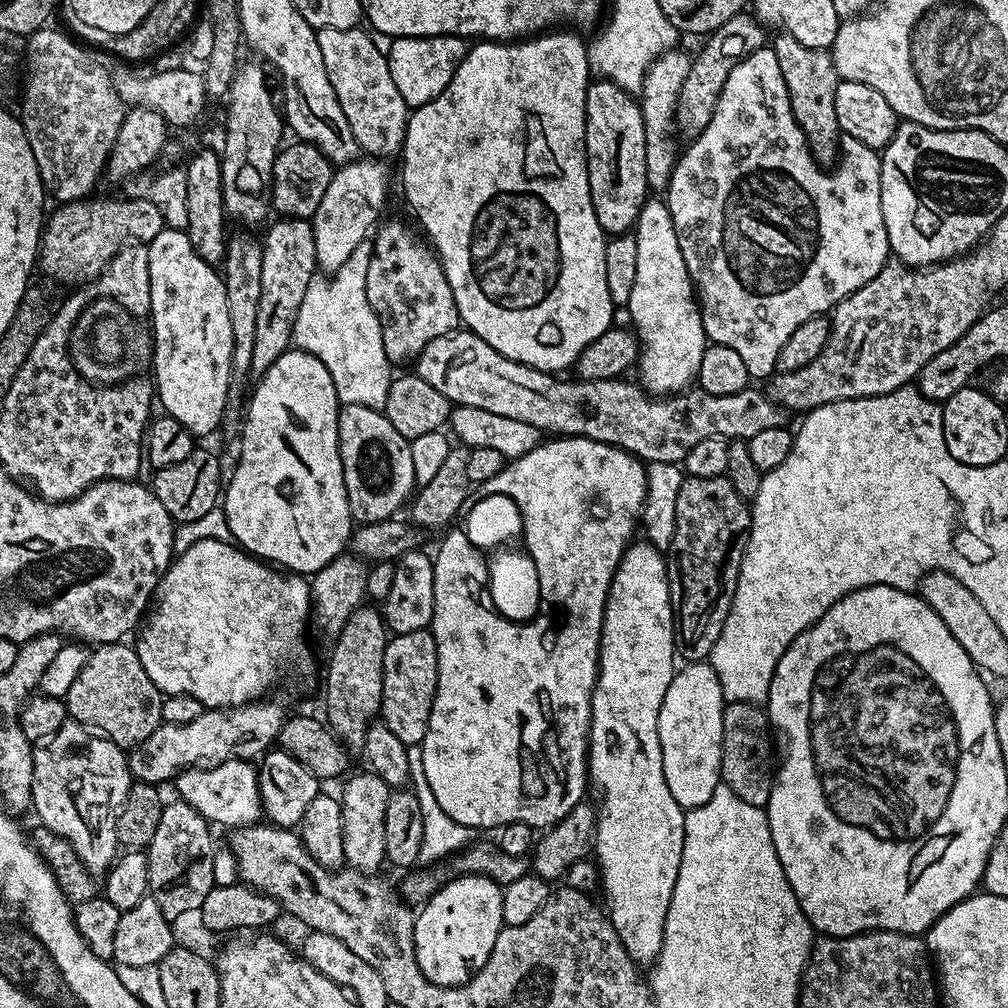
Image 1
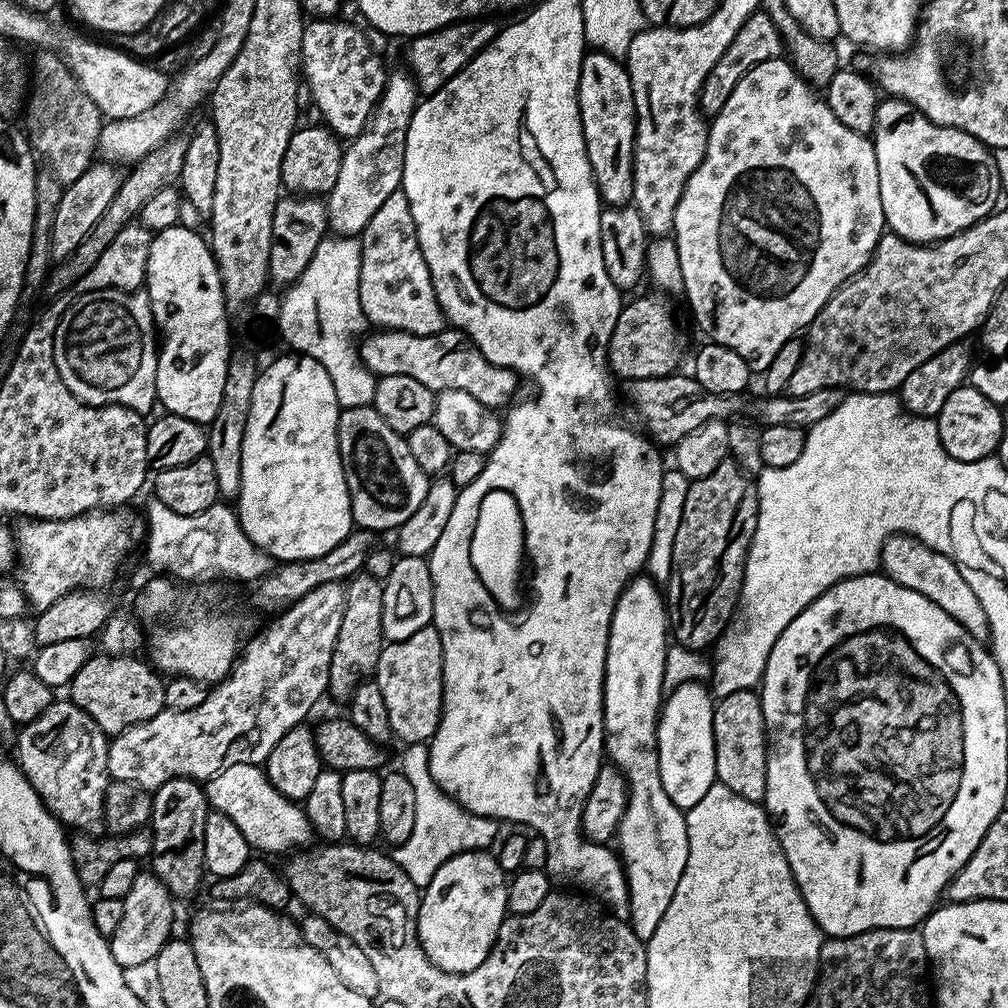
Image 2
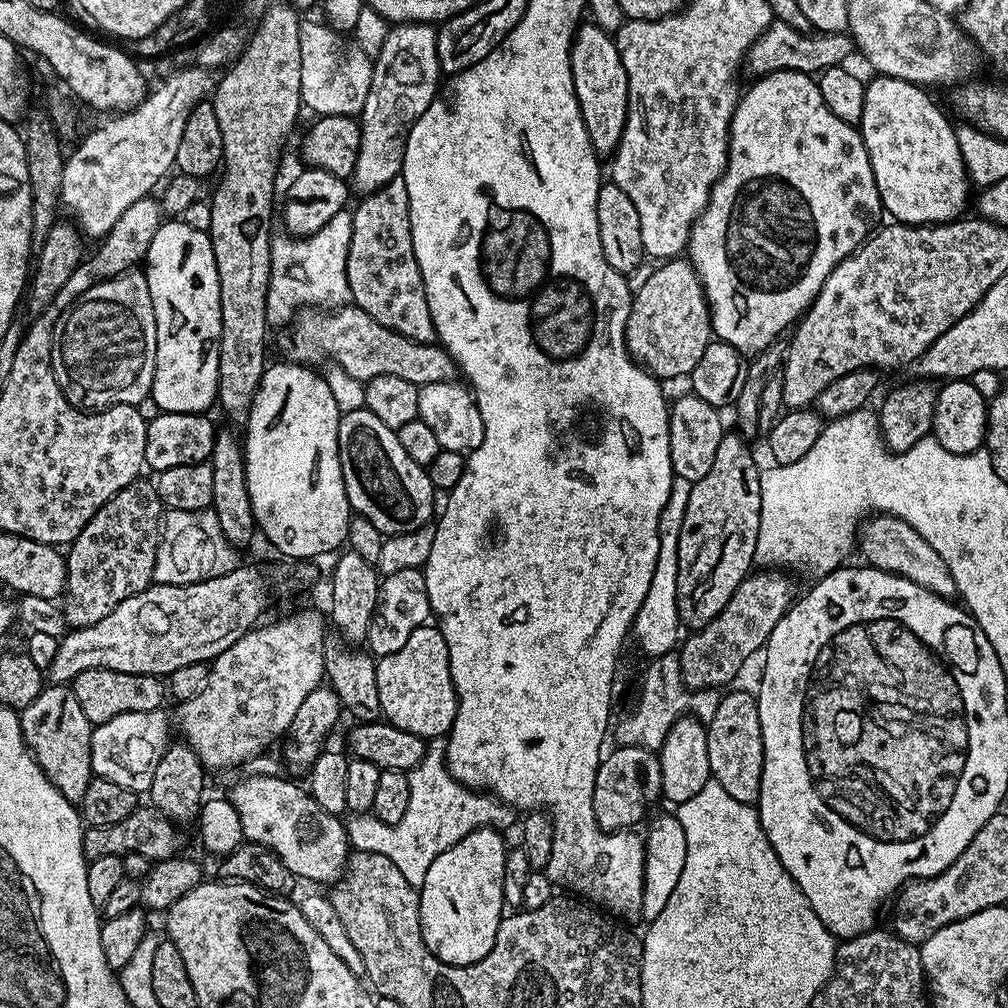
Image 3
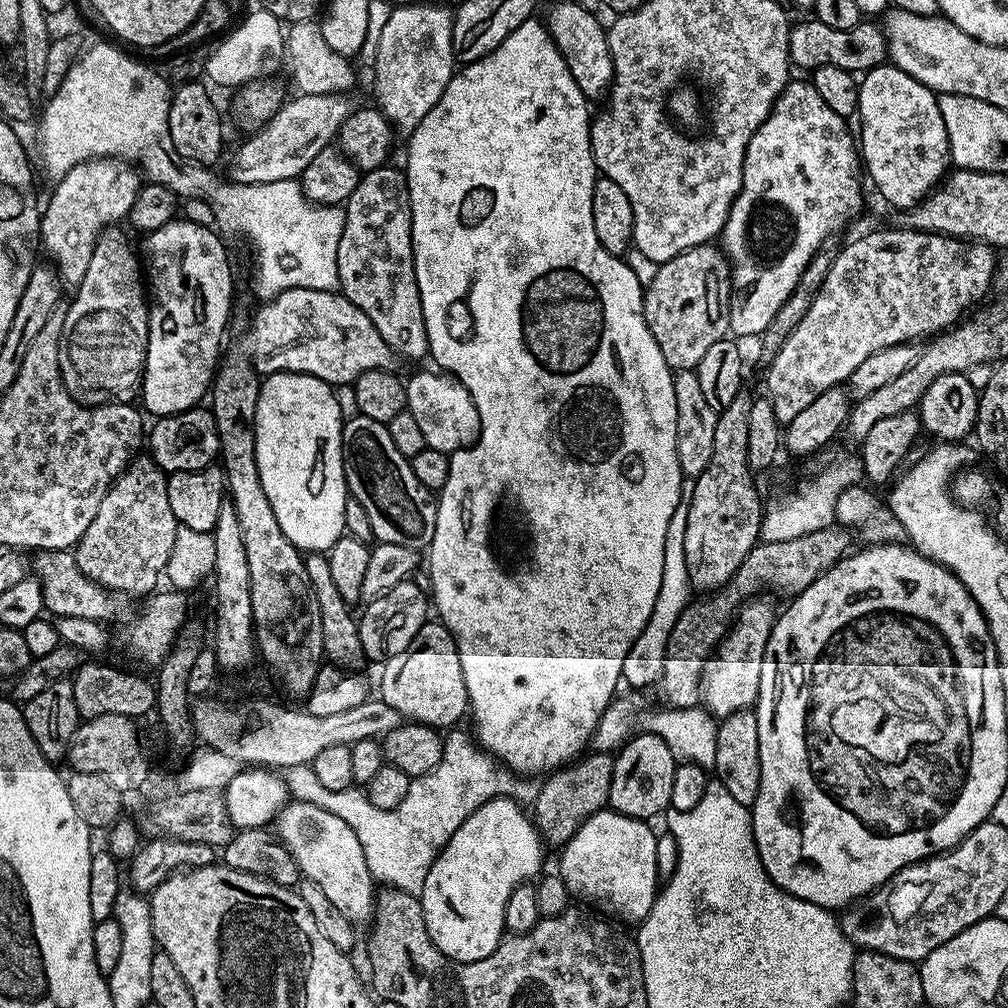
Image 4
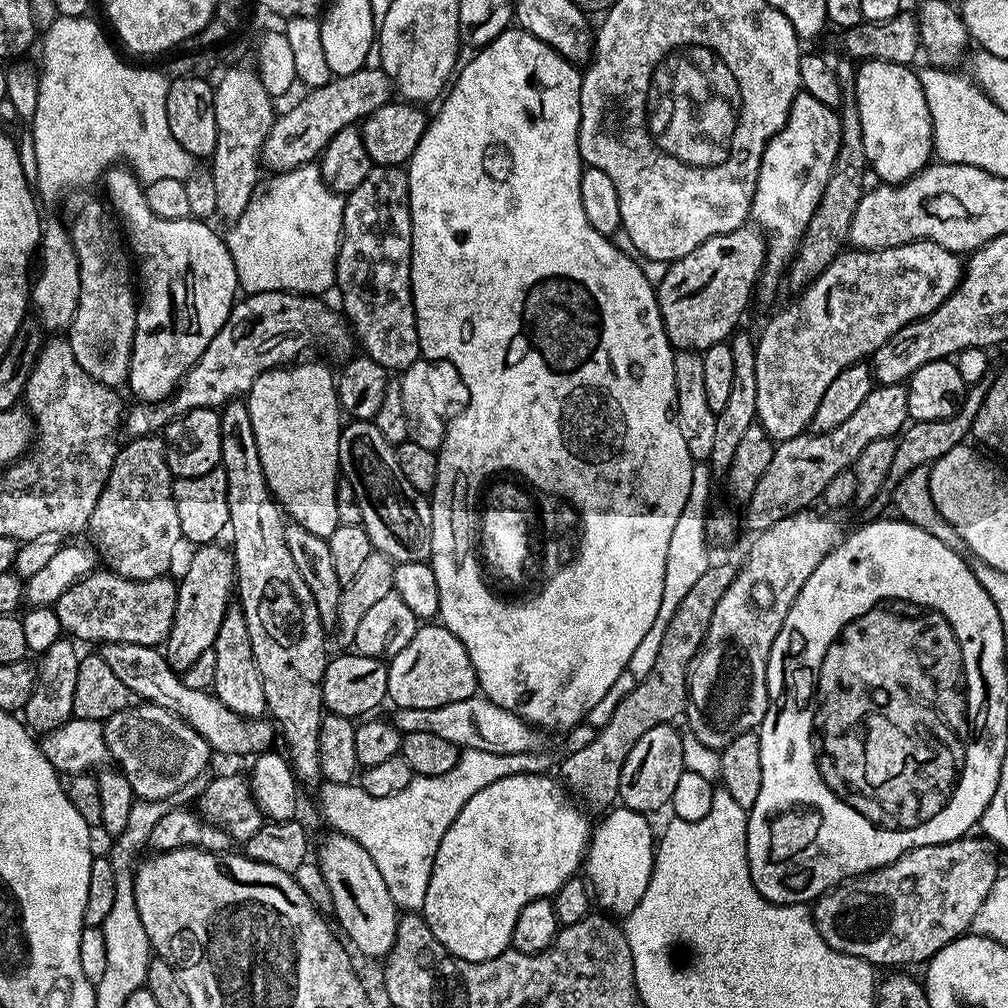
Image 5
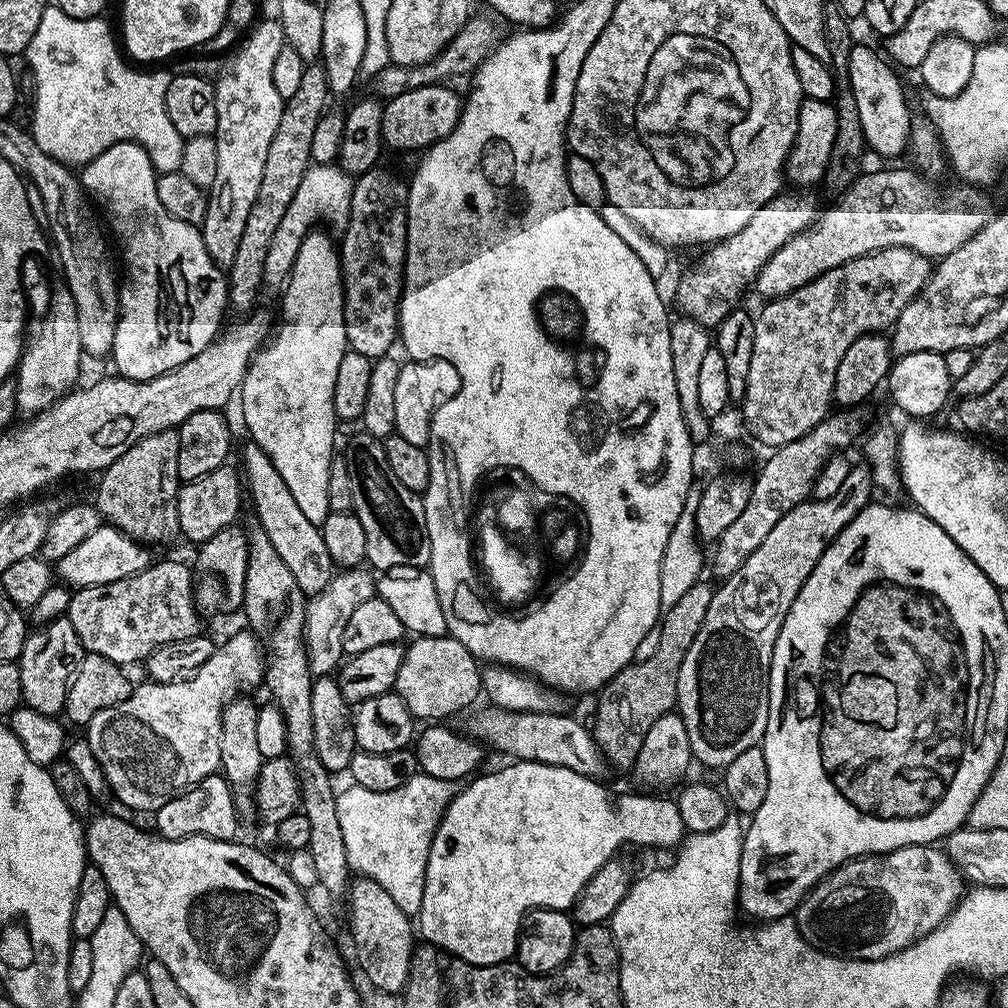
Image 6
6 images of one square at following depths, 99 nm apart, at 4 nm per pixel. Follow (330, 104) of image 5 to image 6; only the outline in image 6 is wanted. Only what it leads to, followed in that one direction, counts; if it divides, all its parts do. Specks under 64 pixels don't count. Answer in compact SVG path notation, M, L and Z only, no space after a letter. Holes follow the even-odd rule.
M476 15L469 17L462 30L457 32L447 47L428 63L419 64L418 67L398 67L393 64L384 67L372 80L372 84L375 84L378 92L376 94L381 99L389 100L406 93L407 90L418 89L419 86L443 83L450 80L452 76L464 74L468 76L475 73L486 58L497 49L504 36L496 26L497 21L492 20Z

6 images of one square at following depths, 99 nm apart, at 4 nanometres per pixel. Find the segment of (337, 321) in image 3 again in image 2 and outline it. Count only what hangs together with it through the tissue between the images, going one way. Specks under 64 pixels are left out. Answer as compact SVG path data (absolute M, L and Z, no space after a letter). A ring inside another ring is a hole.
M448 326L443 332L425 336L391 330L376 330L373 333L373 336L365 335L358 347L360 361L377 378L402 374L406 378L414 378L414 382L422 382L422 386L434 393L462 390L462 394L478 398L482 406L493 410L500 410L500 407L503 409L513 403L512 395L515 394L518 383L516 373L487 360L482 350L478 350L478 346L474 346L472 339L463 332Z

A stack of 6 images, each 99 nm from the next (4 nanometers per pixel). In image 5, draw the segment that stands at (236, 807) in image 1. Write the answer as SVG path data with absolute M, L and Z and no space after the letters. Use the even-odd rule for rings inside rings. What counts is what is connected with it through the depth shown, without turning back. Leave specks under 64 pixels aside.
M332 834L324 844L320 860L324 884L328 887L328 900L336 911L338 928L340 923L339 931L363 954L371 958L387 957L396 941L398 909L390 898L390 890L386 890L386 882L378 866L374 866L374 858L370 858L370 854L366 854L366 850L362 850L362 846L349 836Z

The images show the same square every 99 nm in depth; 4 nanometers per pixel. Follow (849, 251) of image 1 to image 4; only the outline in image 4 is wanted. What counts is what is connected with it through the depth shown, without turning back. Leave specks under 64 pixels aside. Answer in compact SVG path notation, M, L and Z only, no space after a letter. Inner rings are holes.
M792 78L789 79L788 85L774 102L766 122L762 122L762 126L758 126L758 130L750 138L750 142L746 146L746 158L742 170L742 186L730 206L730 214L726 218L722 233L722 241L724 240L722 248L728 257L728 263L732 270L732 297L728 303L728 326L733 337L759 337L760 333L766 330L766 326L770 326L770 322L774 322L774 314L778 314L782 302L786 302L786 298L790 298L794 286L798 286L798 278L802 278L802 270L806 270L806 266L811 262L814 253L825 247L829 243L828 239L835 232L842 231L859 214L860 207L864 204L864 196L860 193L862 157L858 151L857 141L854 139L853 129L851 132L848 129L848 124L849 121L845 117L834 114L834 110L830 110L830 106L826 106L826 102L822 102L822 97L818 95L818 90L814 90L811 82L807 79L796 80L796 78Z

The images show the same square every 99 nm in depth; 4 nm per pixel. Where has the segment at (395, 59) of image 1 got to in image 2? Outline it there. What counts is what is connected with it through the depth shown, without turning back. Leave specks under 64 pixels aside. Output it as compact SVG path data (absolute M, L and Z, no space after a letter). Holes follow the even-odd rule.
M473 18L463 22L447 24L445 28L439 28L437 32L427 32L415 37L408 48L408 64L410 75L416 82L417 89L427 94L436 92L454 74L461 72L466 65L476 57L483 48L496 36L498 24L492 18Z

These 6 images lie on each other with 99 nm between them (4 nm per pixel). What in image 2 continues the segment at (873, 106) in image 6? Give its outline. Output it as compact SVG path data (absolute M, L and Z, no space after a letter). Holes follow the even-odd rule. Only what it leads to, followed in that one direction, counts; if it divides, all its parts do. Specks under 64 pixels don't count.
M884 98L876 106L874 143L884 223L891 235L909 240L911 244L937 244L997 211L996 199L1002 194L1002 187L996 157L977 136L930 122L930 118L923 116L910 102Z

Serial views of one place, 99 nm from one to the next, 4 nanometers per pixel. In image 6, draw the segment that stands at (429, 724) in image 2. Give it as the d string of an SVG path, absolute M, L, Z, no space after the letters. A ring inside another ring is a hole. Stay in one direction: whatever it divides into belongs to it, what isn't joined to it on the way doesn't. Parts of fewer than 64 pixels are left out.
M417 636L404 649L404 661L402 670L398 670L395 691L401 699L408 704L409 713L420 722L444 722L447 716L455 712L471 709L476 699L482 696L481 689L481 665L462 642L458 642L452 636Z

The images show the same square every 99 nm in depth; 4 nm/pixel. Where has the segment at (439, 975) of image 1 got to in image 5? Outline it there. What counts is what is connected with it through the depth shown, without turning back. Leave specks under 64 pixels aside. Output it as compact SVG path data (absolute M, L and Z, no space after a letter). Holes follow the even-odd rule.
M545 775L502 777L474 794L446 830L436 851L432 877L422 909L423 923L452 956L475 964L498 958L509 951L514 922L532 900L555 897L566 881L573 879L581 867L590 839L588 820L564 800L565 789Z

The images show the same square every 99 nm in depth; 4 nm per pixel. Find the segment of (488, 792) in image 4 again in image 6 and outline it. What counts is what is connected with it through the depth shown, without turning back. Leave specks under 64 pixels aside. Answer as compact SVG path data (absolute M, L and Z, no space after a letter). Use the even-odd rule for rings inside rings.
M418 774L398 790L379 792L352 784L337 795L338 823L342 825L349 869L363 879L378 882L410 918L419 917L432 839L457 791L455 780Z

